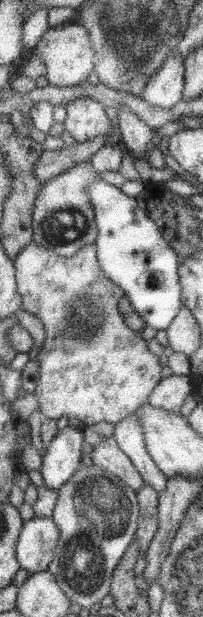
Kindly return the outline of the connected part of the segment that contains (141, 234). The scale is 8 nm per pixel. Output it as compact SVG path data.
M101 178L93 182L87 191L95 207L96 225L99 227L99 236L94 245L100 266L126 292L129 302L151 328L166 330L182 309L177 252L163 238L157 223L145 216L135 197L125 196L119 188Z

